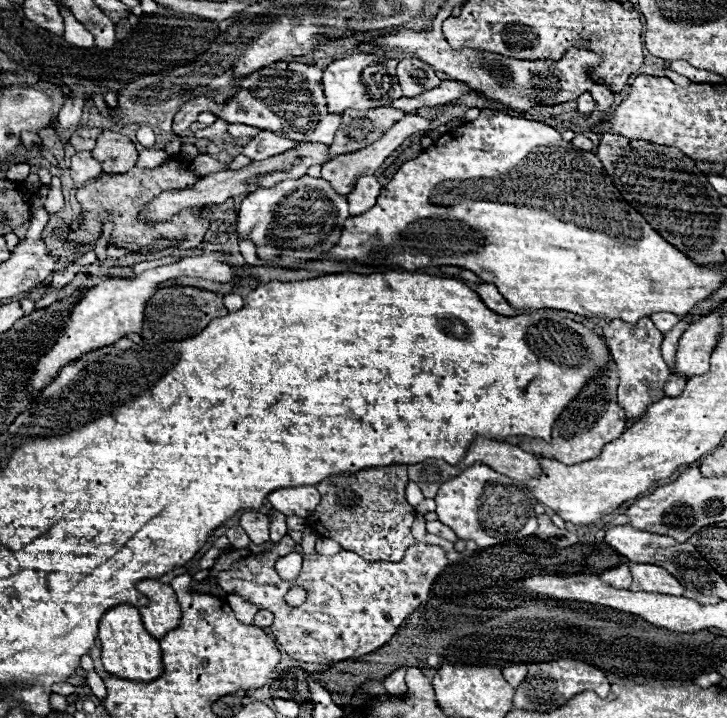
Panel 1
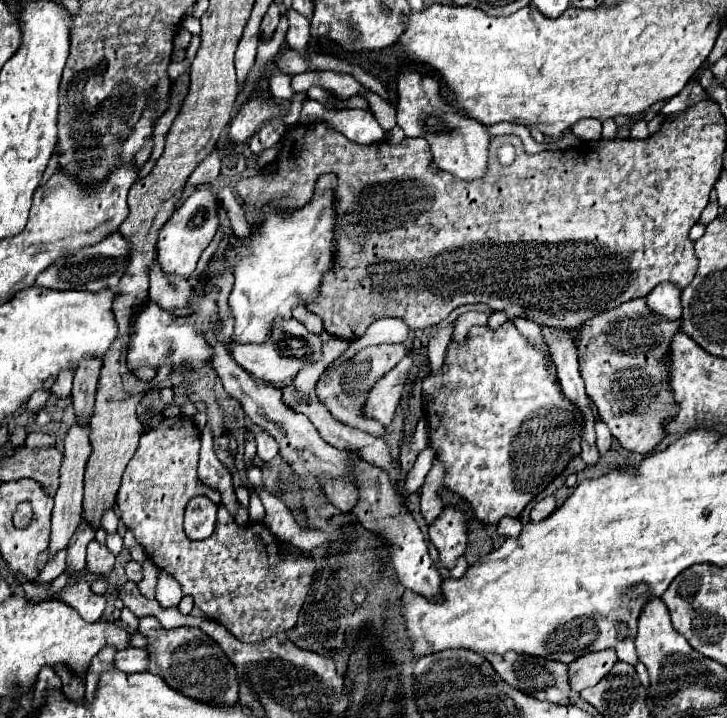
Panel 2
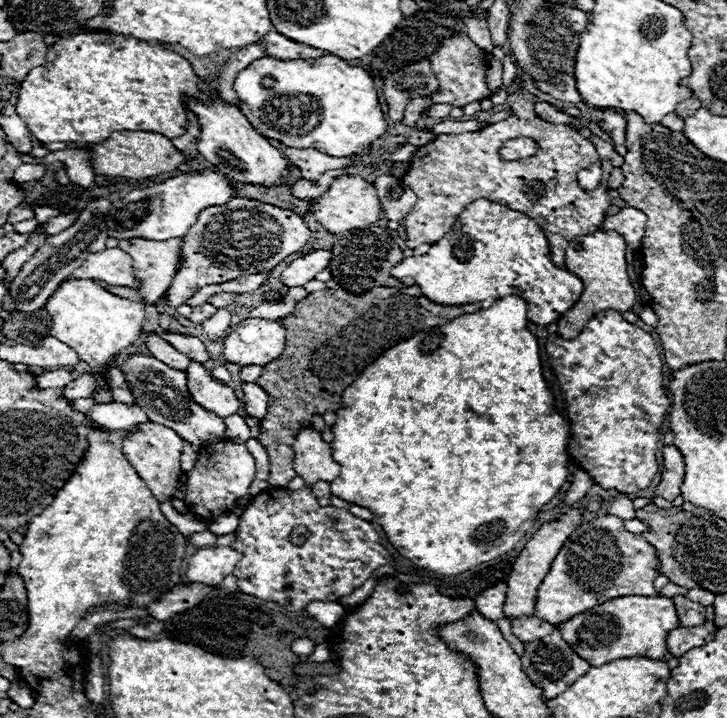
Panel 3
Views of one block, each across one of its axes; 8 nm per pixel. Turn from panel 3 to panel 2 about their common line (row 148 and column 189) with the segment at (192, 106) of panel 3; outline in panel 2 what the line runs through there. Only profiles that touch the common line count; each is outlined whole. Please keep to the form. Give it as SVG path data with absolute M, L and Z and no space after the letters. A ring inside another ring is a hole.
M196 190L184 200L184 204L172 214L172 218L162 226L158 234L158 264L166 276L190 278L196 270L196 264L212 242L218 228L218 200L210 190Z

